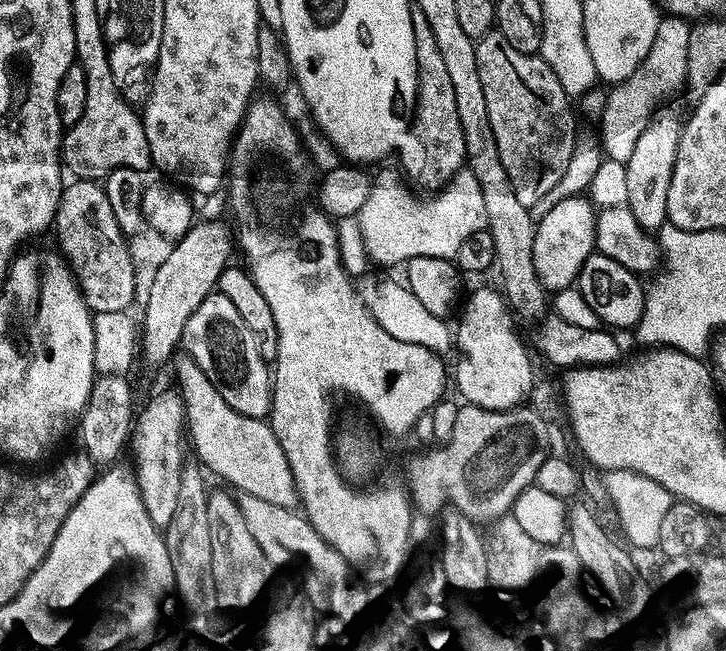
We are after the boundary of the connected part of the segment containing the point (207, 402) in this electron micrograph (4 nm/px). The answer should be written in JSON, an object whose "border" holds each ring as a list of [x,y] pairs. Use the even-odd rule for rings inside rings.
{"border":[[[187,354],[177,355],[174,360],[175,364],[176,380],[180,383],[178,391],[184,403],[186,436],[190,441],[191,451],[192,448],[196,451],[194,453],[195,459],[211,475],[213,472],[214,475],[221,476],[229,484],[225,484],[229,489],[235,490],[237,493],[254,494],[254,498],[262,498],[262,502],[274,502],[274,506],[286,506],[295,509],[298,504],[298,497],[294,474],[290,474],[290,462],[286,462],[286,454],[282,454],[282,446],[278,442],[278,438],[274,438],[271,423],[259,416],[238,414],[238,410],[234,410],[230,406],[230,402],[226,402],[226,398],[222,398],[222,394],[218,394],[214,382],[210,382],[210,378],[206,378],[204,371],[195,364],[191,356]]]}

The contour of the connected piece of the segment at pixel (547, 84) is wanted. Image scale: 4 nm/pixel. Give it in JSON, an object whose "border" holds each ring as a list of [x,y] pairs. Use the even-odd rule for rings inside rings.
{"border":[[[493,30],[487,32],[484,39],[475,41],[475,45],[476,61],[478,62],[478,78],[482,78],[482,94],[486,94],[486,111],[490,114],[490,130],[494,130],[494,142],[498,142],[498,158],[502,158],[502,166],[506,170],[508,181],[512,183],[512,191],[516,193],[518,202],[535,206],[540,199],[543,201],[547,197],[551,188],[562,178],[562,174],[566,172],[566,166],[570,163],[571,155],[574,154],[578,127],[576,127],[575,118],[572,117],[573,101],[566,94],[566,90],[562,90],[562,82],[558,82],[554,70],[541,56],[531,52],[523,52],[514,46],[510,46],[510,42],[506,42],[506,38],[500,31]]]}

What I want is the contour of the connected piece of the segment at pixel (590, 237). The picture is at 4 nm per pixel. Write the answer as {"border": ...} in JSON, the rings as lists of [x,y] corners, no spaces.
{"border":[[[583,195],[566,197],[551,205],[548,213],[544,217],[539,217],[534,234],[534,244],[532,246],[532,258],[534,260],[534,270],[538,272],[538,278],[542,286],[549,293],[555,294],[564,288],[573,287],[577,283],[580,271],[584,265],[584,259],[593,255],[596,243],[596,212],[592,204]]]}

